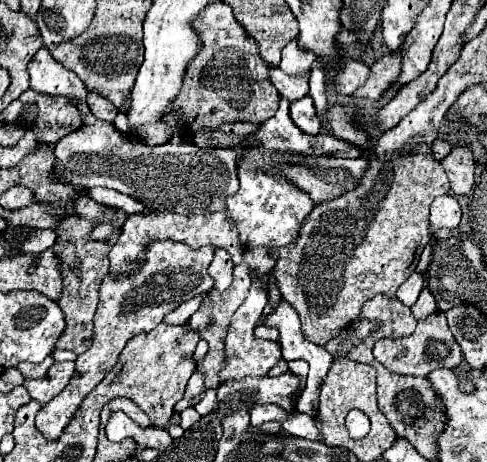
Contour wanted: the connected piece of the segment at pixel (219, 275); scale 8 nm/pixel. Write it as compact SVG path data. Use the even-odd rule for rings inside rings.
M218 248L216 254L214 254L214 260L212 260L210 268L208 268L208 274L214 278L214 288L216 290L224 292L230 286L230 282L232 282L232 268L234 268L234 262L230 260L228 252Z

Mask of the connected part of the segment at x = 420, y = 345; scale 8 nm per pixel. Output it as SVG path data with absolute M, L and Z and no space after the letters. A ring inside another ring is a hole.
M434 312L426 320L417 322L414 334L408 338L398 338L398 340L380 338L374 346L374 358L394 374L426 376L428 372L432 372L434 368L440 368L440 366L446 366L446 368L458 366L462 362L462 352L460 352L460 346L456 344L454 336L452 336L448 324L446 324L444 312ZM402 350L406 350L406 356L398 358L398 354Z

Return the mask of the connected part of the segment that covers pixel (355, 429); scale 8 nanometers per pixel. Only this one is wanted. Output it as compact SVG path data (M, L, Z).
M352 409L346 416L345 426L351 438L360 439L370 431L370 420L360 410Z

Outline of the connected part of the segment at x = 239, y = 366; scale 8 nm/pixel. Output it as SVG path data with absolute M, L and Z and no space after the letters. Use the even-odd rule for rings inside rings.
M250 268L250 277L252 279L250 292L248 292L246 300L242 302L242 306L234 312L230 328L228 328L228 336L226 336L226 366L220 372L222 380L240 380L240 378L246 378L246 376L266 376L266 374L268 376L280 376L280 374L284 374L288 370L286 362L280 360L282 358L280 343L258 340L252 334L254 324L258 322L258 316L262 314L262 310L266 306L268 294L266 294L266 290L262 288L262 282L260 282L263 277L259 276L255 269ZM272 366L276 366L276 368L272 368ZM270 368L272 368L272 372L268 372Z

